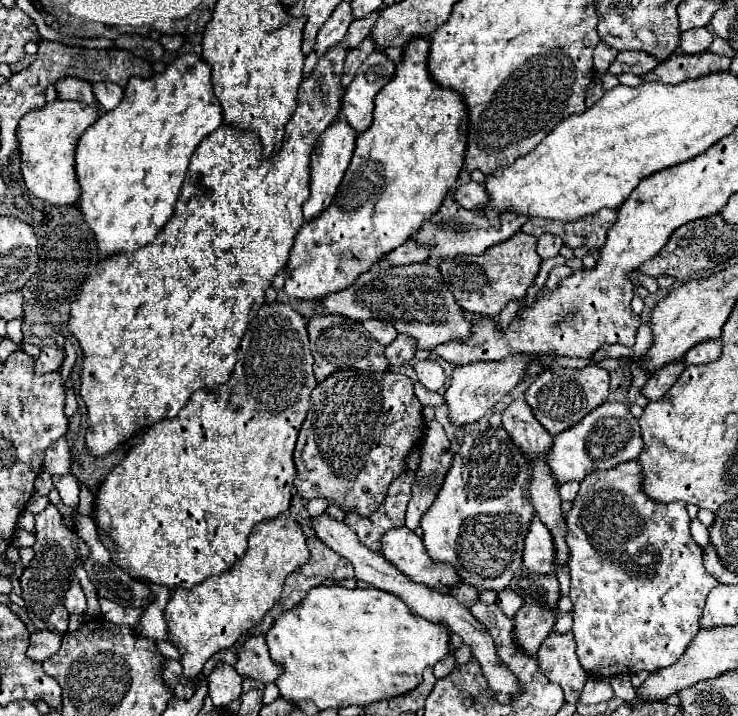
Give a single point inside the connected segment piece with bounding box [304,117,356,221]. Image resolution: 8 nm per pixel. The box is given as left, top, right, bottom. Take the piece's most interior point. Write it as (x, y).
(331, 156)

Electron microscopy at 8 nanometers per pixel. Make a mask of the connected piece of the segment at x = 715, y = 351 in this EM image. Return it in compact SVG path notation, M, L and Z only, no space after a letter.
M714 339L714 341L704 341L704 343L698 343L696 347L692 347L686 357L684 357L684 363L686 365L704 365L704 363L712 363L720 357L722 353L722 345L720 345L720 339Z

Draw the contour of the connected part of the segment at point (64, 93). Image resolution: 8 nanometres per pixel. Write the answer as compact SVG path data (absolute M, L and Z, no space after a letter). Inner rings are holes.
M62 77L54 83L58 99L74 99L82 103L96 105L96 99L92 95L92 85L88 81L82 81L78 77Z

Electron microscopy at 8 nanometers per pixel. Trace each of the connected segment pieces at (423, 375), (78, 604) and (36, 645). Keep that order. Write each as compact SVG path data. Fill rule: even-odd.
M424 359L424 361L416 361L414 363L414 371L418 375L418 381L430 389L430 391L438 391L444 381L446 381L446 375L444 375L444 369L440 367L438 361L434 359Z
M74 579L70 583L70 589L66 591L66 599L64 599L64 605L68 609L68 613L84 613L86 611L86 597L84 597L84 591L80 587L80 583Z
M36 631L30 635L30 647L26 655L34 661L44 661L50 655L58 651L58 645L62 643L62 633L46 633L46 631Z

